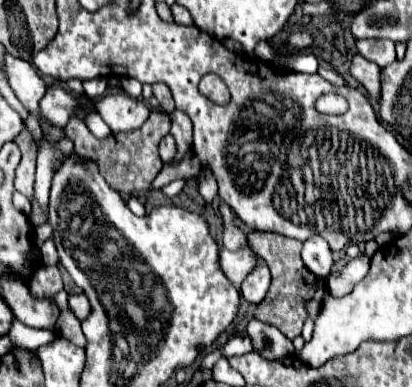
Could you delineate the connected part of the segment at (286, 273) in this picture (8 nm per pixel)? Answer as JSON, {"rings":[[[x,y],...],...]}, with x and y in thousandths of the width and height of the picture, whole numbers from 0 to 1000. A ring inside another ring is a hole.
{"rings":[[[607,599],[602,625],[617,641],[617,651],[626,651],[650,677],[650,693],[660,703],[660,734],[655,734],[650,765],[626,786],[626,796],[617,806],[617,822],[680,848],[680,858],[699,879],[714,879],[718,868],[728,868],[743,822],[762,827],[772,817],[772,806],[782,796],[782,780],[796,765],[791,718],[762,713],[738,687],[733,667],[728,667],[728,646],[733,646],[728,620],[714,620],[714,615],[670,605],[670,599]],[[738,713],[743,713],[743,760],[733,760]]]}

